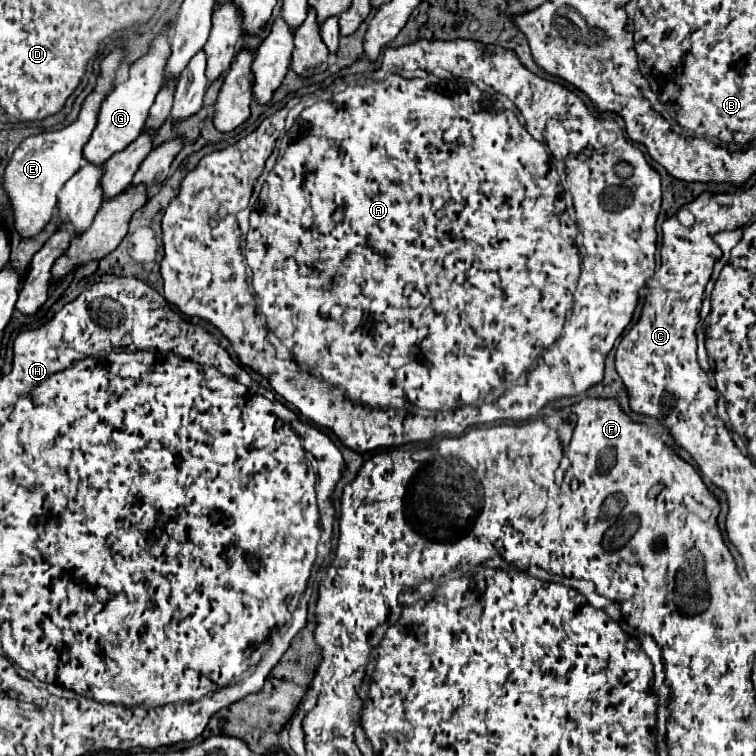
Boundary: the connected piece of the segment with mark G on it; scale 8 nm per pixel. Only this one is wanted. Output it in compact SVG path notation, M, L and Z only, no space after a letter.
M166 26L162 30L162 34L154 40L150 52L130 66L128 80L114 86L114 90L102 102L100 112L98 112L98 124L96 124L90 140L82 148L86 162L90 162L94 166L102 166L112 154L124 150L130 142L134 142L138 138L138 134L142 134L142 124L148 116L150 106L154 104L154 96L162 88L162 68L166 66L166 56L170 54L170 34L172 34L172 26Z

